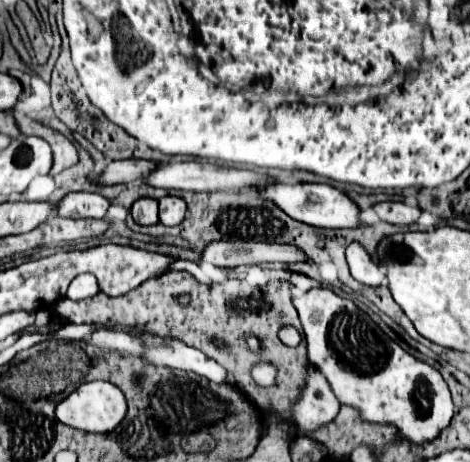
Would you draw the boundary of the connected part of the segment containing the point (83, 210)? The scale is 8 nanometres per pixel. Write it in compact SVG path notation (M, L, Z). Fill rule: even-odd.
M69 193L59 205L57 213L61 217L91 217L91 219L103 219L107 215L107 209L111 207L111 201L97 193Z

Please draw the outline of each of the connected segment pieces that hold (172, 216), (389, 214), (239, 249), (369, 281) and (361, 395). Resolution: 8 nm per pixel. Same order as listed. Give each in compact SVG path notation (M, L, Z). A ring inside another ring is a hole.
M163 197L159 199L159 219L167 227L175 227L185 219L185 201L179 197Z
M395 201L377 203L373 209L383 221L387 221L391 225L403 225L403 227L411 227L413 223L417 223L417 219L421 215L419 207L409 207L405 203L395 203Z
M213 241L201 255L201 261L217 267L239 267L251 263L283 261L295 263L305 261L305 257L293 245L267 245L251 241Z
M351 243L347 247L347 263L351 269L351 275L369 287L385 285L385 275L379 271L379 267L371 261L371 257L365 253L365 249L359 243Z
M327 287L311 289L302 296L293 299L302 323L306 331L307 357L309 361L325 375L329 377L329 385L339 399L339 403L349 405L359 411L359 419L375 425L393 425L397 427L397 441L409 441L413 445L423 445L433 441L453 419L453 403L447 389L447 383L443 381L441 373L433 369L431 365L415 359L407 351L403 351L395 341L391 341L381 331L381 345L379 345L379 327L355 307L351 299L343 299L335 295Z

